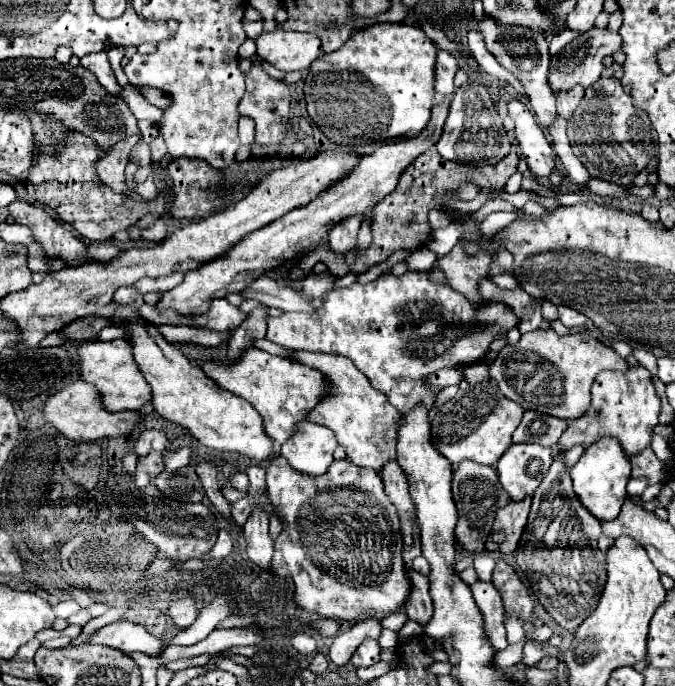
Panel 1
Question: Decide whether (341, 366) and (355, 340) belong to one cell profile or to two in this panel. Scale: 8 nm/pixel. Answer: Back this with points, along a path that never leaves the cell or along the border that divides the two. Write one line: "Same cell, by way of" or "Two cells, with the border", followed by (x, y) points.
Two cells, with the border (295, 351), (323, 352), (347, 356), (356, 365), (356, 368), (367, 376), (370, 384), (376, 390), (382, 391), (390, 401), (390, 404), (402, 415)

